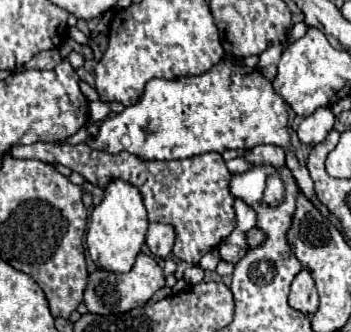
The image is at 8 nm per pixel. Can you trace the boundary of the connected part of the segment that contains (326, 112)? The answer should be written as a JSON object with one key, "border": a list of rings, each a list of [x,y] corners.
{"border":[[[326,107],[314,111],[312,115],[304,117],[304,121],[298,127],[298,137],[304,145],[314,145],[314,143],[322,143],[322,139],[326,139],[326,135],[332,131],[334,127],[334,113]]]}

